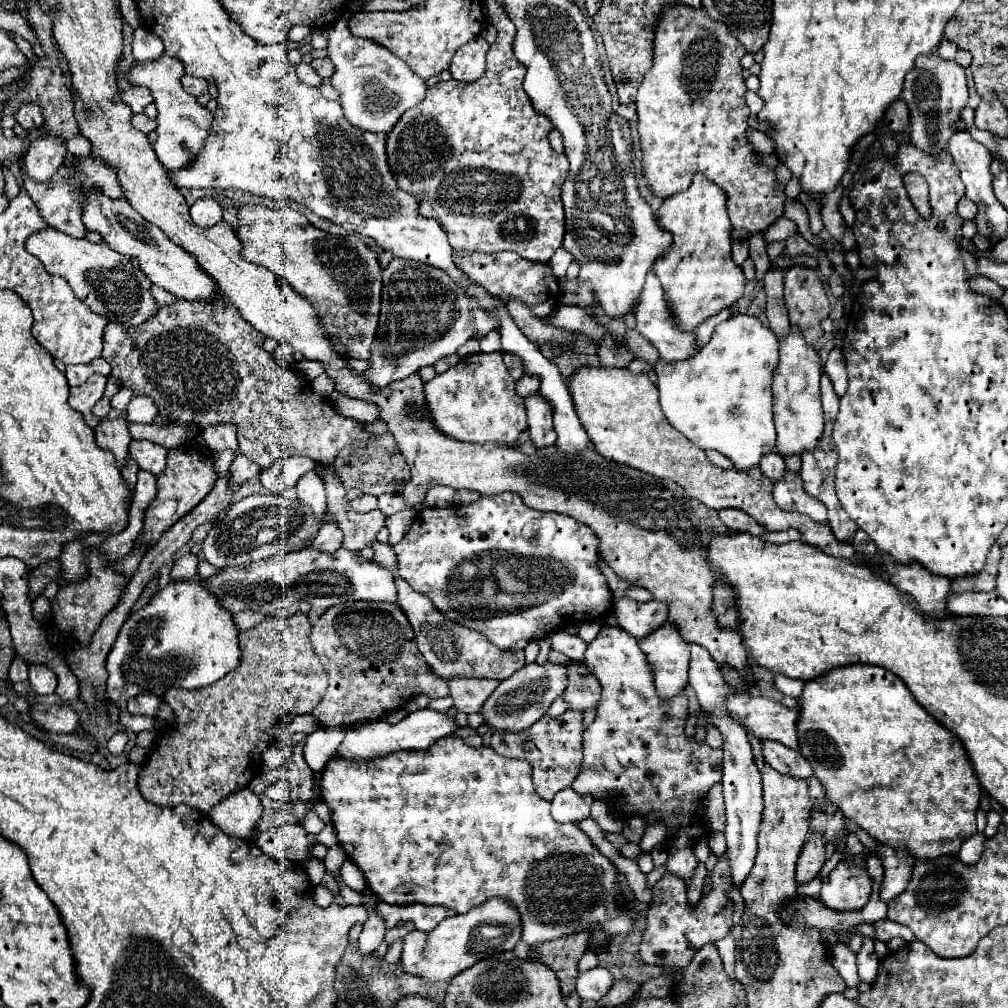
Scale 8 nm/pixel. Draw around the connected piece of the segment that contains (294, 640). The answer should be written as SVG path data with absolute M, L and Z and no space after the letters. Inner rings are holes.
M301 611L293 613L289 619L267 615L257 627L239 633L239 669L233 669L217 683L203 689L167 689L165 701L173 709L173 719L159 731L157 741L153 743L153 753L145 757L137 779L139 791L149 803L167 807L187 805L201 813L209 813L211 807L247 787L261 773L263 749L275 745L297 715L311 713L327 691L329 675L311 647L309 633L309 617Z

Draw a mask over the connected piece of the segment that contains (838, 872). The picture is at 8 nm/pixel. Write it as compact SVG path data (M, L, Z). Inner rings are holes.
M837 865L827 877L823 877L821 901L835 911L857 911L869 901L871 877L865 869L851 865Z

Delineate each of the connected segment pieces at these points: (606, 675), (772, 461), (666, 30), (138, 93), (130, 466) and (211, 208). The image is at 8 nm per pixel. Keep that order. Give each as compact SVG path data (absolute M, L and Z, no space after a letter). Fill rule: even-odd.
M607 619L599 623L599 635L587 645L585 663L599 677L603 695L595 721L583 733L583 769L571 787L597 799L623 795L621 803L643 815L647 823L655 821L659 809L703 809L709 787L721 781L723 753L685 737L687 695L679 693L671 701L659 701L651 667L637 639L623 627L609 625ZM611 759L617 763L613 765Z
M769 453L767 457L763 457L763 461L759 463L759 469L763 471L765 477L769 477L771 481L779 481L785 473L785 461L783 457L779 457L779 453Z
M667 7L655 33L655 61L653 69L645 73L637 91L637 131L641 137L643 173L655 197L667 199L689 189L695 173L705 175L709 181L723 187L727 195L727 211L733 221L731 241L743 241L769 229L781 215L785 193L777 187L775 173L753 159L753 147L745 137L749 107L745 105L745 79L741 57L747 49L737 37L731 35L727 25L711 21L703 9Z
M133 85L127 91L121 91L119 101L127 103L133 109L133 113L141 113L149 103L153 103L153 95L145 87Z
M129 454L129 459L127 459L127 465L125 469L122 470L122 476L126 480L131 495L134 493L135 484L137 482L137 472L139 470L139 466L135 461L133 461L132 457Z
M205 197L205 199L197 199L191 207L189 207L189 215L193 219L195 225L209 229L217 223L223 221L221 217L221 207L213 197Z

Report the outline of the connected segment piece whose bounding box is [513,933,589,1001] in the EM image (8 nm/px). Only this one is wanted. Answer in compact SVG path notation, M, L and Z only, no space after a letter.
M577 933L559 941L547 941L539 945L525 945L519 941L513 949L513 955L523 961L537 961L547 965L559 979L561 993L565 1001L575 999L575 981L579 975L577 961L587 949L589 933Z

